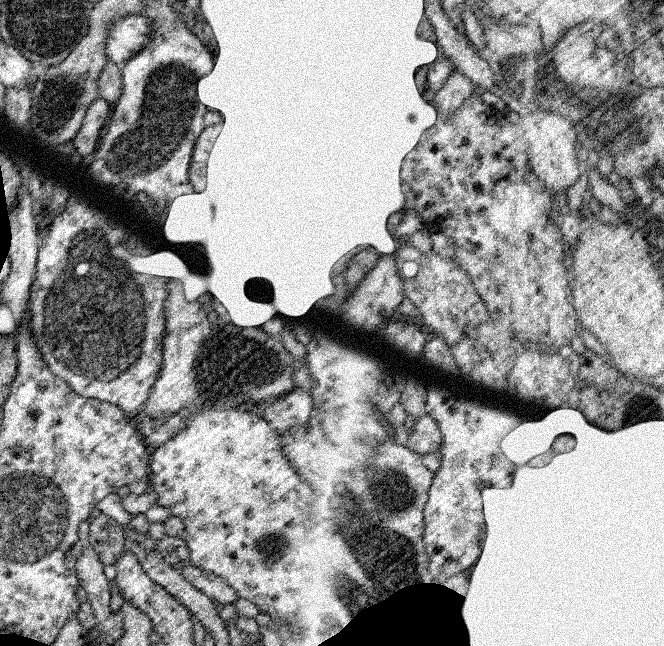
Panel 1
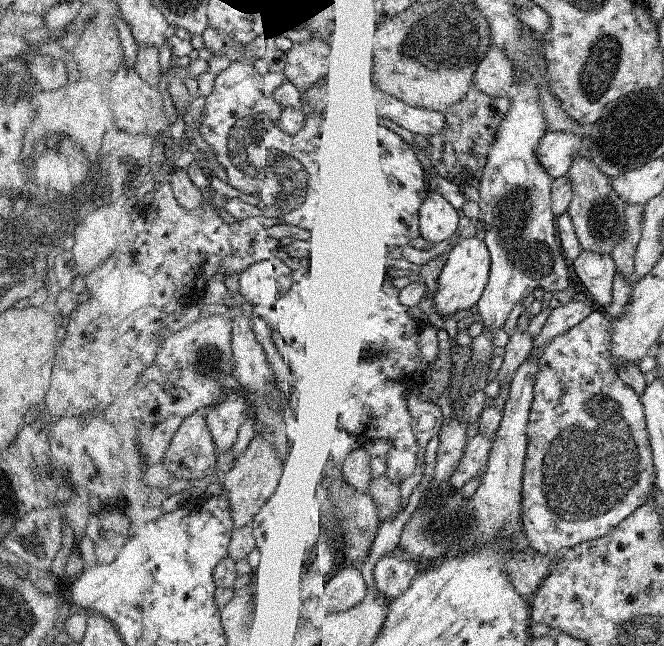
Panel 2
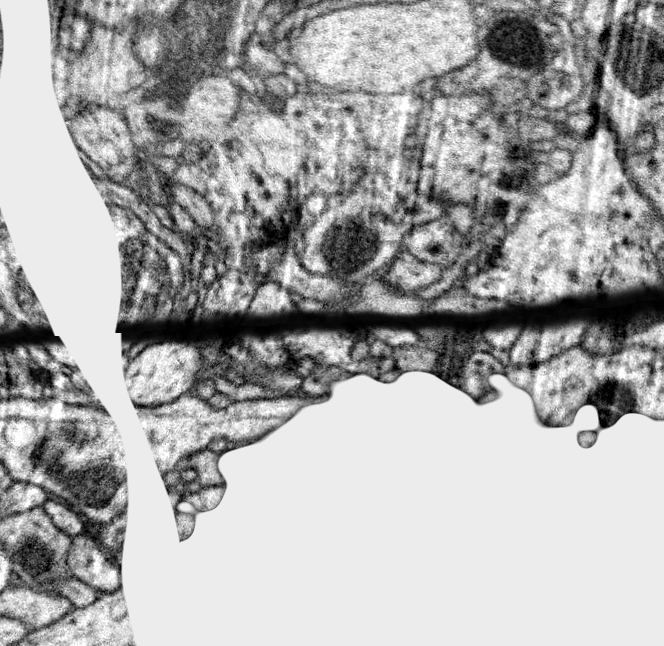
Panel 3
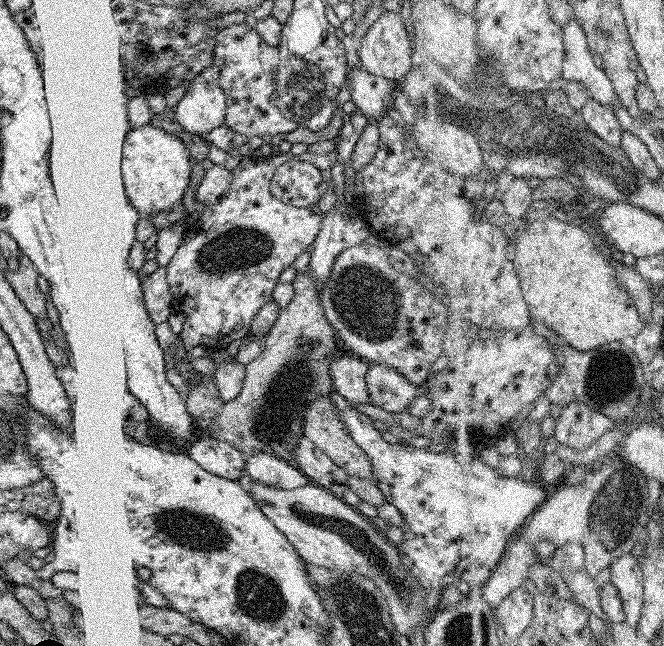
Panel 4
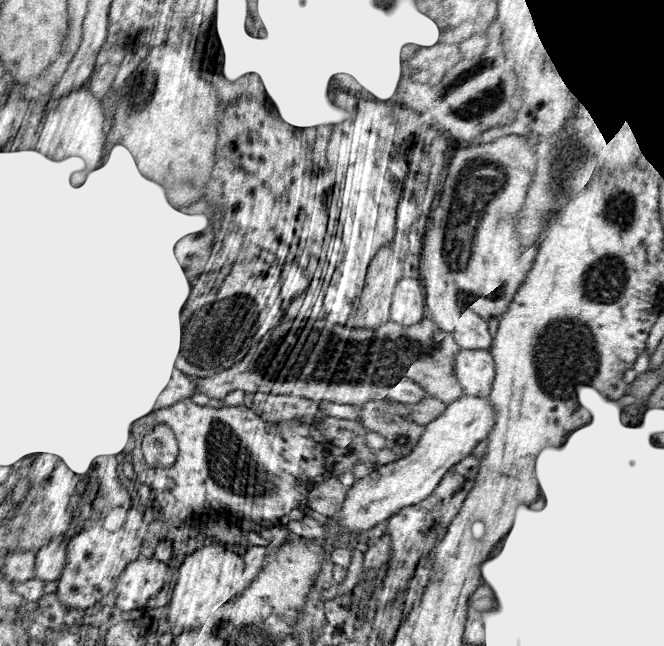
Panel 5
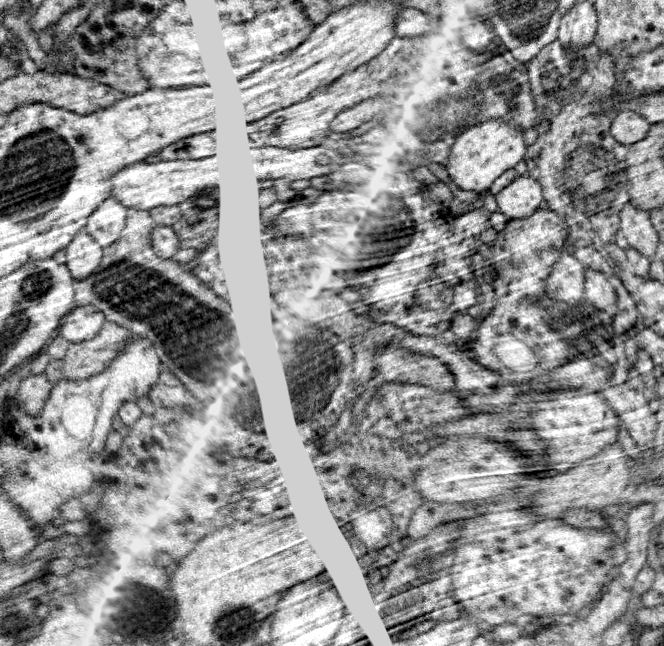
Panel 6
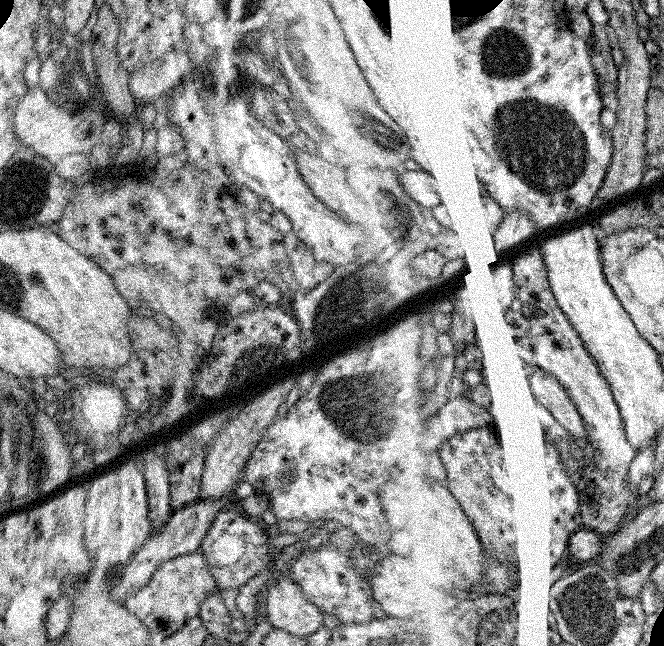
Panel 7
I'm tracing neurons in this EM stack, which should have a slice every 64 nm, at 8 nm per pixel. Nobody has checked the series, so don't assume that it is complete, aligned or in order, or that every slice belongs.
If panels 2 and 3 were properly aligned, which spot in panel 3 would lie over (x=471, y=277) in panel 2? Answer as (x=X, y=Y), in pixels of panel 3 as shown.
(x=164, y=382)

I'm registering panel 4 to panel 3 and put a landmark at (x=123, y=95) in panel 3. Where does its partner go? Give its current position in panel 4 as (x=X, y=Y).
(x=432, y=59)

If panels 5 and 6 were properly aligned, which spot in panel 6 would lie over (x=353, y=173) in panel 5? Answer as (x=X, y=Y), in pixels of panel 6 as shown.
(x=72, y=452)

